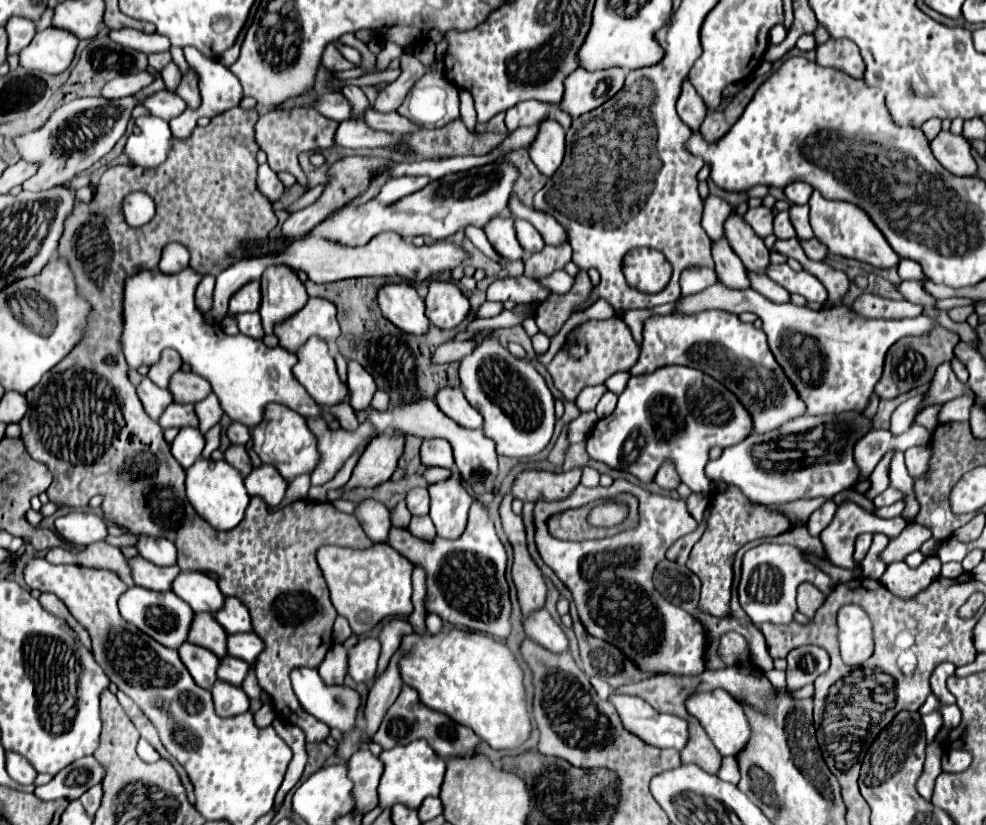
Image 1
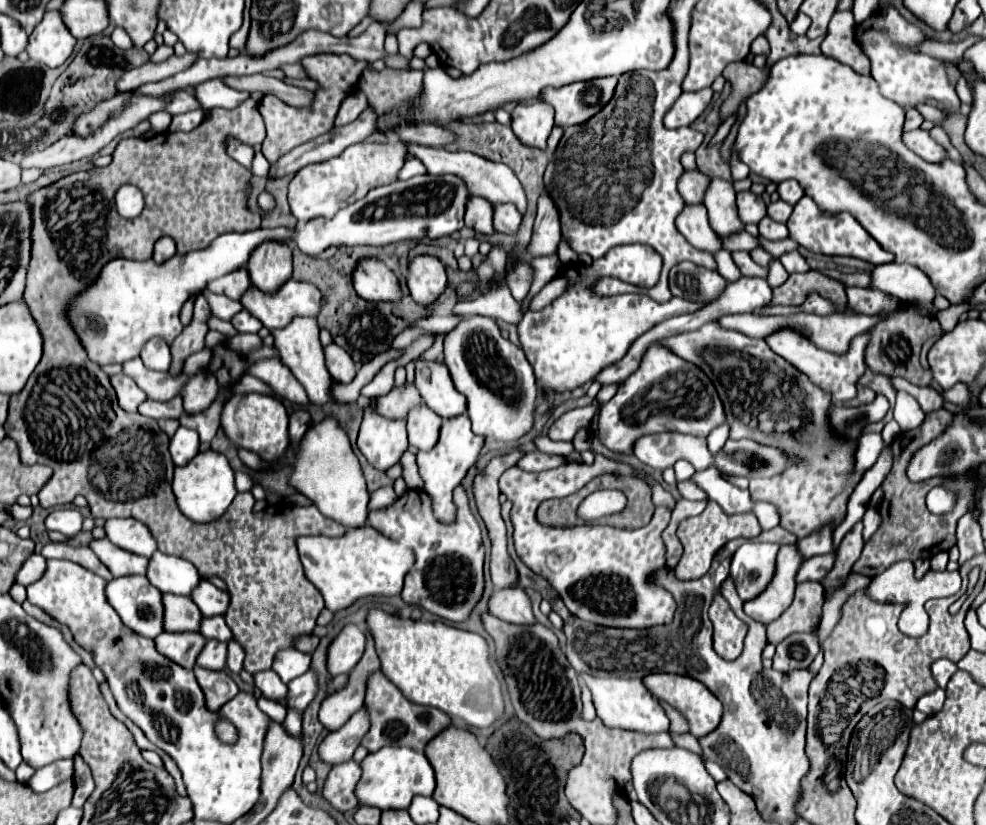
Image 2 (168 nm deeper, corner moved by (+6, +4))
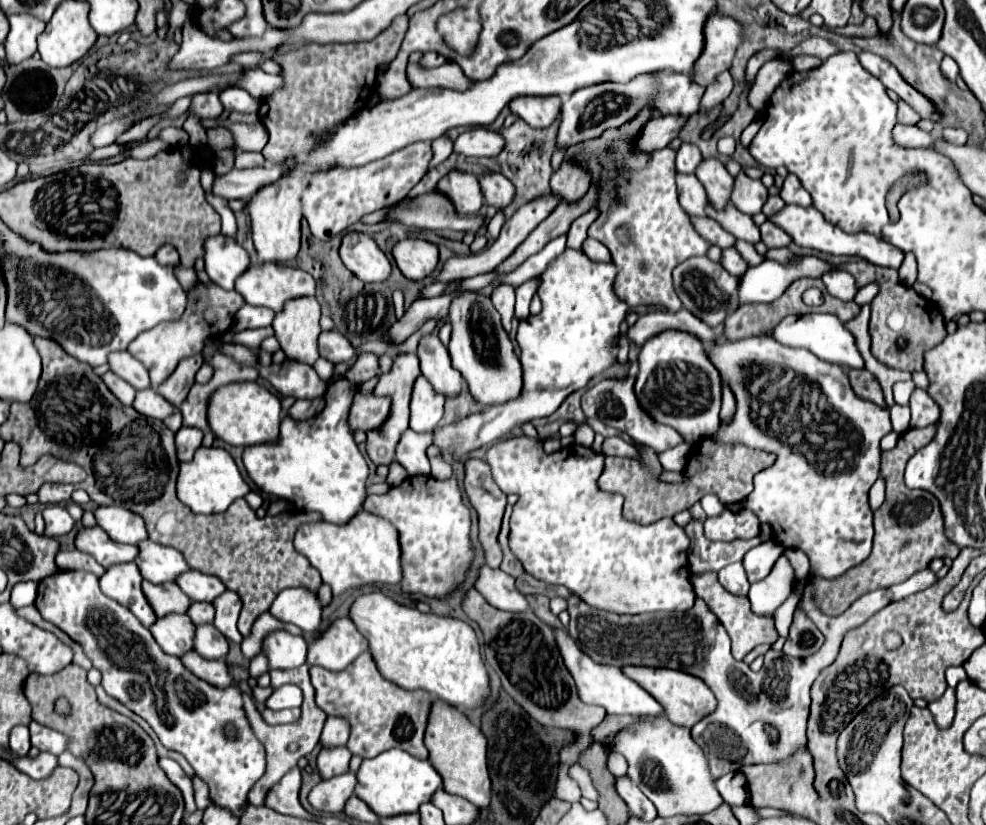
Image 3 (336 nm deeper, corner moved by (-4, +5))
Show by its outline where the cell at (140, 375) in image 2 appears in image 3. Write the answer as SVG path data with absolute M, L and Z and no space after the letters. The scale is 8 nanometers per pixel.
M118 351L112 353L110 357L110 369L126 379L130 385L134 385L136 389L150 389L150 377L148 377L148 369L144 367L142 361L138 361L132 353L128 351Z

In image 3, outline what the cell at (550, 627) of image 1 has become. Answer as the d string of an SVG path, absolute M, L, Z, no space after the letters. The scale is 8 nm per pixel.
M488 565L482 567L480 577L476 581L476 589L484 595L484 599L502 611L522 613L528 611L526 597L516 589L514 577L500 569L490 569Z

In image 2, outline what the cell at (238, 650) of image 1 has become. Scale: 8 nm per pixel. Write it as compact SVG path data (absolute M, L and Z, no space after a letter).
M214 616L214 618L204 618L202 620L202 630L200 634L204 638L216 638L220 642L228 642L232 638L230 628L224 622L224 616Z

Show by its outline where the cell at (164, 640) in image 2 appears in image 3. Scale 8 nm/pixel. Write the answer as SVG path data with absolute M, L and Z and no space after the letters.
M162 617L152 625L152 635L164 653L182 657L188 651L194 651L196 625L190 617Z

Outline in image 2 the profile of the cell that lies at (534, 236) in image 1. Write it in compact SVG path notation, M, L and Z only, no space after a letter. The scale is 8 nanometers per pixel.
M506 202L506 206L494 206L494 230L516 234L520 220L522 214L518 214L518 208L510 206L510 202Z

